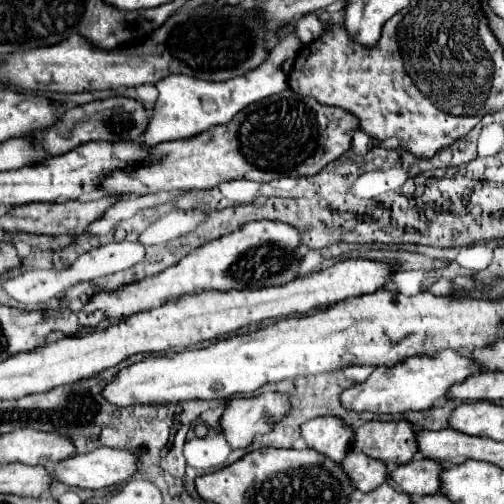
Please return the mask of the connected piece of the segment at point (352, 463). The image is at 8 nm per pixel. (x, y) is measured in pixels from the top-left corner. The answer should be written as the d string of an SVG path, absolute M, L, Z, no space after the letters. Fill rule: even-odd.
M350 451L342 461L344 471L352 479L354 487L368 493L382 483L388 483L388 467L380 463L380 459L368 459L362 451Z

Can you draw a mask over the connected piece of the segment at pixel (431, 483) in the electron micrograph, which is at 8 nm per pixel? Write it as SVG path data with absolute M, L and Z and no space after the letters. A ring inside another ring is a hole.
M414 459L390 473L390 483L398 483L408 495L434 495L440 491L440 473L446 469L436 459Z

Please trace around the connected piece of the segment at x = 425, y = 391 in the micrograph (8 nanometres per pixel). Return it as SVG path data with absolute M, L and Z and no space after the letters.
M440 351L432 357L428 355L410 357L392 369L376 367L374 373L364 383L358 383L356 387L344 391L340 401L344 407L352 411L374 411L374 413L422 411L438 405L442 399L446 399L454 383L462 383L474 373L482 373L480 363L476 363L476 359L472 357L458 355L456 351Z

